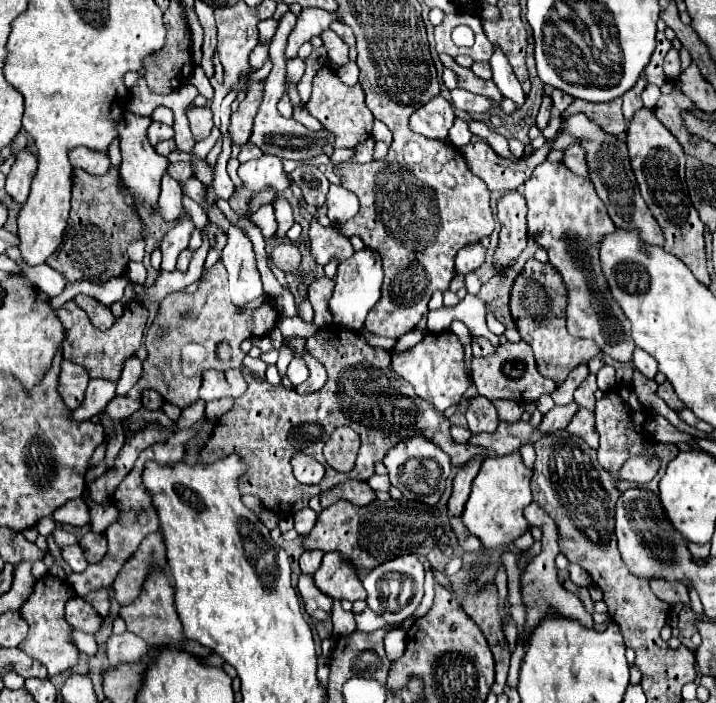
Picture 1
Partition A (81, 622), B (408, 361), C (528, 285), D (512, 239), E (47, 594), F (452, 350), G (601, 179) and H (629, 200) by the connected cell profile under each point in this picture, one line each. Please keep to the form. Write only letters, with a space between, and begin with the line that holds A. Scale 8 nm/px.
A
B F
C
D
E
G H

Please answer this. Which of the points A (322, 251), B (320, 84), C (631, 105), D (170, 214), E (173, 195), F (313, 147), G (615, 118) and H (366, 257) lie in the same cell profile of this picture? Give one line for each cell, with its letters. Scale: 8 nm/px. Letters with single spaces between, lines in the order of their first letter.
A
B
C
D E
F
G
H

